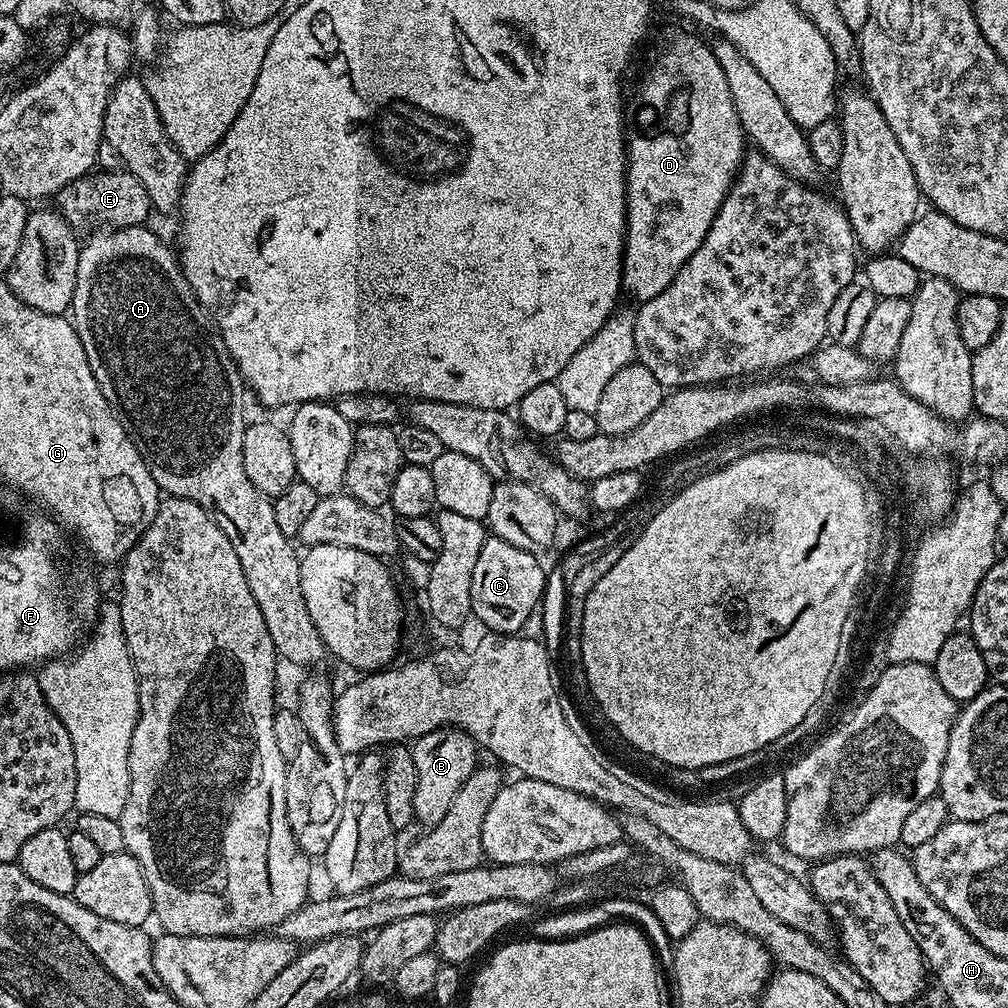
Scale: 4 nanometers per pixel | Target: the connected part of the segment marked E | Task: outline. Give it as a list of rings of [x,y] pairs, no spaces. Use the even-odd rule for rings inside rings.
[[[127,170],[123,172],[93,171],[79,180],[70,182],[57,192],[54,197],[55,207],[69,224],[77,229],[87,224],[109,224],[109,229],[135,228],[143,225],[148,215],[153,215],[154,209],[146,194],[146,186],[134,178]],[[80,227],[80,228],[79,228]]]

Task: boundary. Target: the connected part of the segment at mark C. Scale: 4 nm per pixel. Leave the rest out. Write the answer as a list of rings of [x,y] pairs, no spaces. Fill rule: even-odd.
[[[485,539],[470,586],[472,616],[488,627],[485,629],[496,634],[519,633],[530,614],[541,607],[546,568],[536,560],[539,559],[535,552],[518,550],[518,546],[510,546],[505,540]]]

